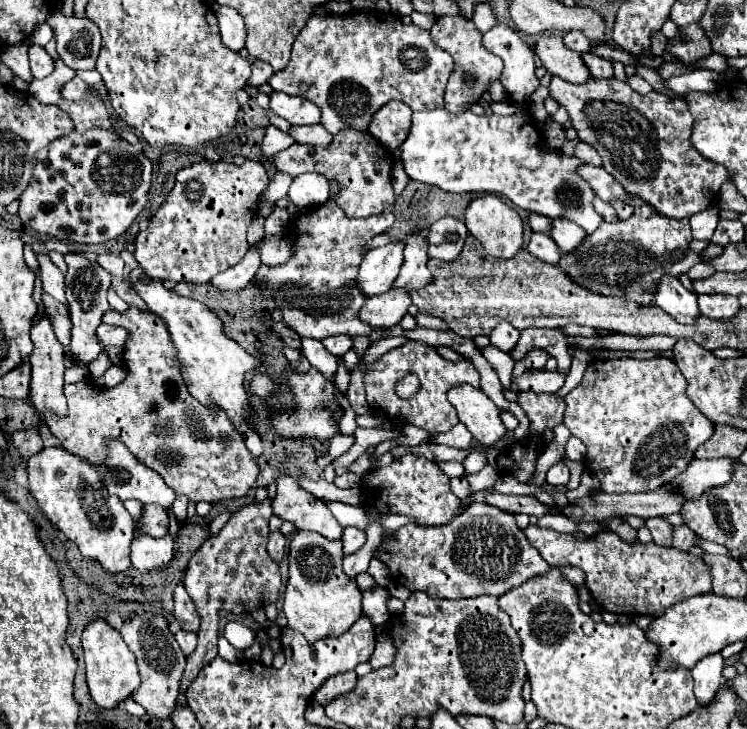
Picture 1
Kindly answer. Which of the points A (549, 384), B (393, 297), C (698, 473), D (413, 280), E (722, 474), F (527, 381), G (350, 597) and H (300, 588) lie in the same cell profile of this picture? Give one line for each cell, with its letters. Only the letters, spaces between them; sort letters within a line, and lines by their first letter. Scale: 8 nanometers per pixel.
A F
B
C E
D
G H

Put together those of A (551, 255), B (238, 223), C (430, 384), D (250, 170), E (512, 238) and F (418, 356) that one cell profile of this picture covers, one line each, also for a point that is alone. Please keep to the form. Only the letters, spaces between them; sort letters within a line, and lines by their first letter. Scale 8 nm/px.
A
B D
C F
E

